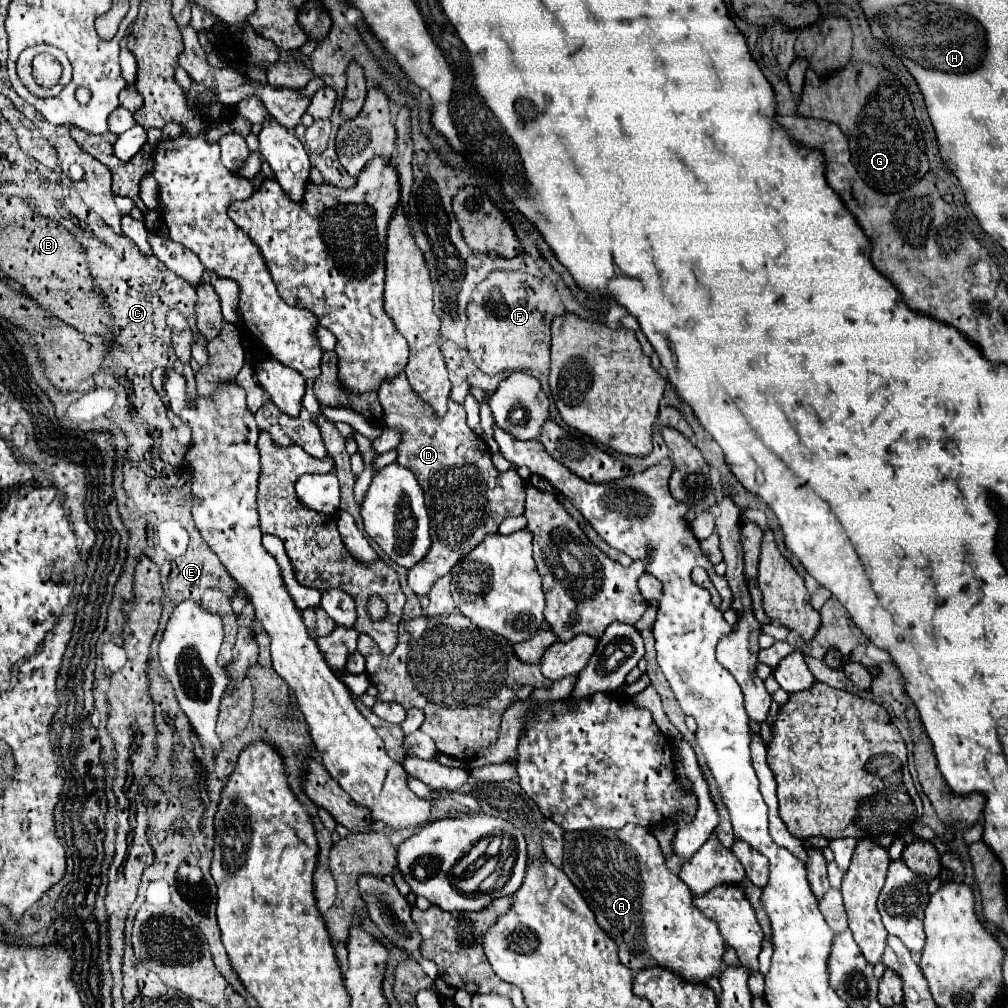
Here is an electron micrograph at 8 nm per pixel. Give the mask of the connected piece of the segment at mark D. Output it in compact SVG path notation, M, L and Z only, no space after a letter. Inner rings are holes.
M399 372L393 380L385 380L377 394L385 410L383 424L387 428L401 428L403 432L403 440L397 446L397 462L415 472L425 492L433 544L427 556L409 570L407 582L417 596L427 596L431 586L441 576L449 574L451 568L487 536L487 532L497 532L507 516L523 514L525 480L515 468L509 468L507 472L495 470L487 444L467 426L463 404L449 398L447 414L437 416L429 404L419 400L419 394L405 378L405 372Z

